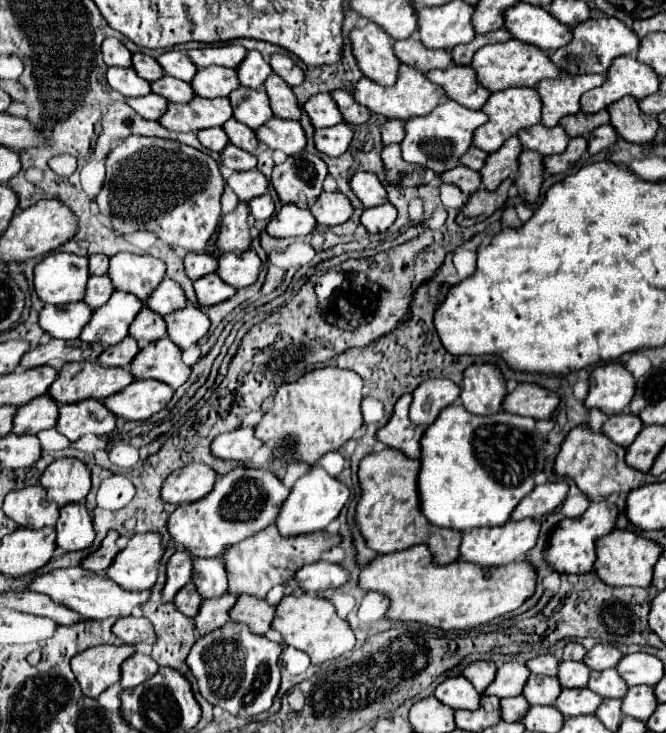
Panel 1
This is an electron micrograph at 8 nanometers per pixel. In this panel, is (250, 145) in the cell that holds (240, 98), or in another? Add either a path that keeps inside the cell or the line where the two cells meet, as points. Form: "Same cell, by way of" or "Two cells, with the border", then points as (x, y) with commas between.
Two cells, with the border (233, 118), (237, 119), (237, 121), (240, 121), (241, 123), (244, 123), (245, 125), (248, 125), (249, 127), (251, 127), (251, 129), (256, 130)

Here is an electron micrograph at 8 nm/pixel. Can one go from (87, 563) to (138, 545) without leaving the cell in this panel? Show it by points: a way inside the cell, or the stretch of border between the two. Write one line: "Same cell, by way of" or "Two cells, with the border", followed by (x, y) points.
Two cells, with the border (104, 572), (111, 566), (111, 563), (115, 560), (115, 557), (117, 556), (117, 553), (120, 550)

